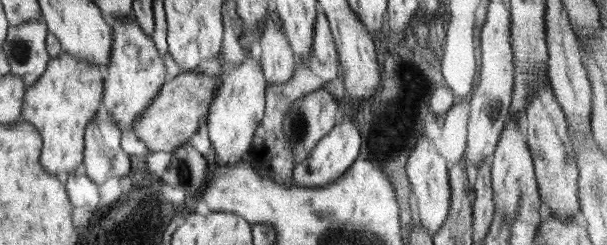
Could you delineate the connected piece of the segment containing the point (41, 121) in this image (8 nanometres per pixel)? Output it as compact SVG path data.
M61 53L49 61L45 72L31 87L26 88L21 118L31 123L41 134L41 166L45 172L57 176L60 172L74 172L84 160L84 132L102 105L104 69L93 62L81 62Z

